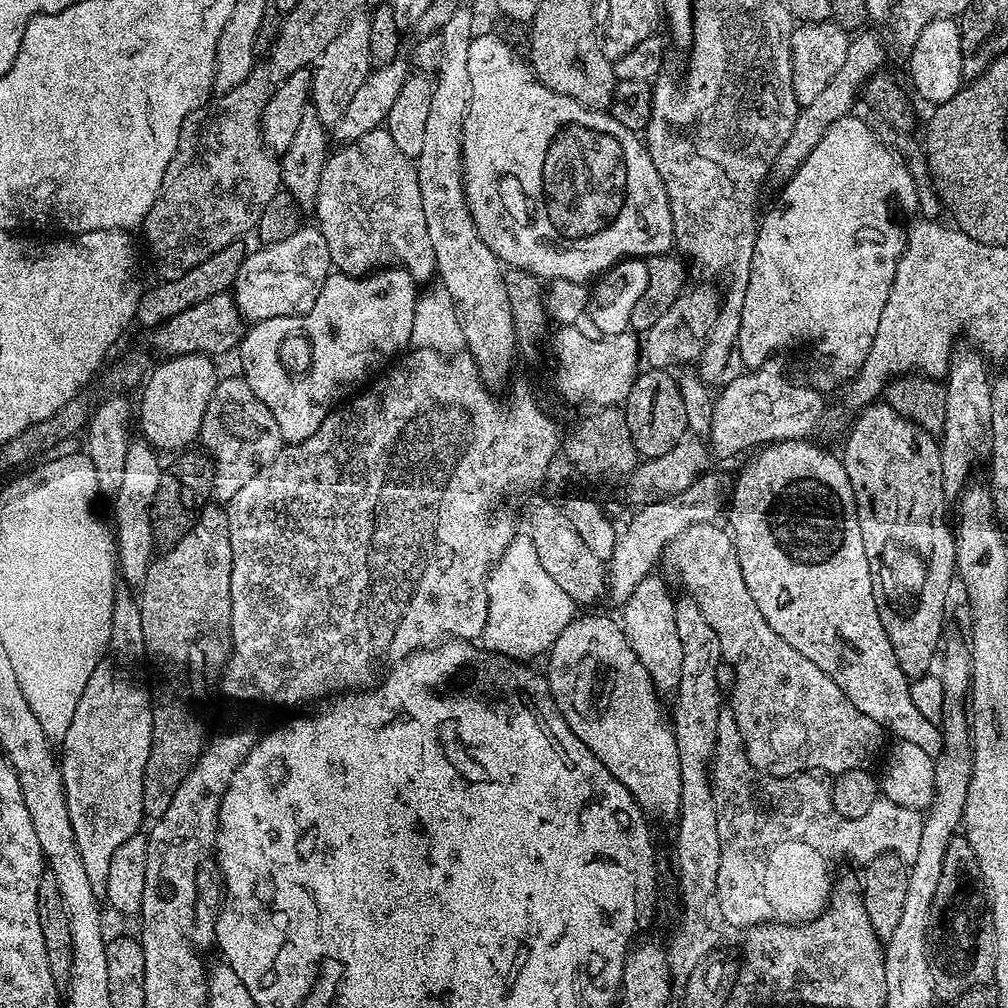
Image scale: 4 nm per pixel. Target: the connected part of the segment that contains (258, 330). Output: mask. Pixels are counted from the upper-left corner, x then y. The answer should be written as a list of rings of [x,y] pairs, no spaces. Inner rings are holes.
[[[381,268],[361,277],[333,271],[325,278],[314,306],[304,316],[258,320],[245,331],[238,345],[239,371],[250,390],[254,390],[254,394],[258,394],[258,398],[266,402],[274,414],[274,422],[278,422],[278,430],[285,442],[301,444],[310,438],[310,434],[322,426],[333,408],[353,391],[351,388],[355,384],[363,385],[369,377],[379,373],[389,361],[399,357],[409,347],[417,299],[417,281],[412,279],[405,268]]]

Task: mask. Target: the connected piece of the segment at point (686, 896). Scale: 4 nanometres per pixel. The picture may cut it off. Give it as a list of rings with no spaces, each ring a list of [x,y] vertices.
[[[684,594],[677,599],[674,610],[674,622],[678,626],[678,639],[682,641],[682,676],[674,690],[676,701],[670,704],[670,723],[676,735],[678,746],[678,762],[682,778],[682,794],[680,795],[680,814],[676,828],[676,884],[680,887],[680,921],[666,943],[668,953],[668,969],[672,975],[672,983],[677,989],[683,990],[694,966],[702,962],[709,952],[724,936],[726,923],[722,918],[722,906],[718,906],[718,862],[722,858],[722,846],[718,842],[718,814],[714,806],[712,778],[710,769],[712,758],[716,754],[716,734],[720,730],[720,680],[716,675],[722,669],[720,639],[706,620],[706,614],[694,603],[692,597]]]

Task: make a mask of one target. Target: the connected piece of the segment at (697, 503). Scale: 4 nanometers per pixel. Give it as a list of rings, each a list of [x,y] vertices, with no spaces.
[[[697,478],[686,490],[676,492],[673,496],[657,498],[651,504],[637,507],[637,512],[625,522],[624,528],[622,524],[612,556],[606,561],[606,596],[616,606],[623,606],[626,598],[634,594],[634,586],[638,586],[638,582],[642,582],[642,578],[655,569],[652,567],[656,564],[656,558],[665,553],[677,533],[695,524],[709,523],[710,518],[715,517],[712,515],[720,504],[720,484],[716,480],[704,479]]]

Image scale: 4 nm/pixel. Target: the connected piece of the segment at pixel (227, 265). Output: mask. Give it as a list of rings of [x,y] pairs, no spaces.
[[[240,242],[226,246],[222,250],[218,250],[218,254],[214,254],[206,262],[194,266],[194,270],[182,274],[176,280],[156,282],[153,288],[145,287],[140,293],[135,323],[137,325],[145,324],[148,330],[155,330],[158,325],[182,314],[182,310],[190,310],[190,306],[219,292],[228,292],[233,287],[239,267],[242,266],[245,258],[246,248],[243,248],[244,246]]]

